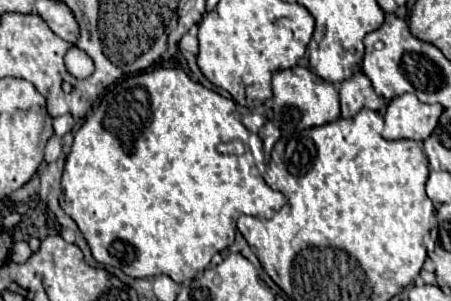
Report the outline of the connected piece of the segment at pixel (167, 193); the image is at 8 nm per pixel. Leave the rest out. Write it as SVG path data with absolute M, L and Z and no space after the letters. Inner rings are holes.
M152 69L144 73L130 75L118 83L114 83L106 95L102 97L98 109L92 113L92 117L78 129L74 135L72 149L66 159L64 175L62 175L62 197L60 205L62 209L76 221L80 233L88 241L92 255L98 263L112 265L122 269L130 277L138 279L152 279L156 275L168 275L172 281L184 285L194 279L198 271L204 271L212 257L234 241L234 231L236 231L236 219L240 215L254 215L254 217L264 217L270 219L282 205L286 203L286 197L280 191L274 191L266 185L264 173L267 165L264 156L263 143L257 134L250 132L240 121L240 113L236 111L236 105L232 99L226 99L218 95L212 89L202 87L200 83L192 81L182 69Z

